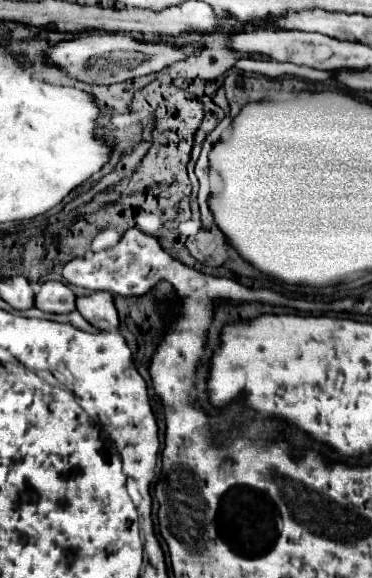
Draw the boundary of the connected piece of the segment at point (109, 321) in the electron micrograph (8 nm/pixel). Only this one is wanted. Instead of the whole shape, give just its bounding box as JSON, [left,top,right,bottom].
[77,292,121,332]

